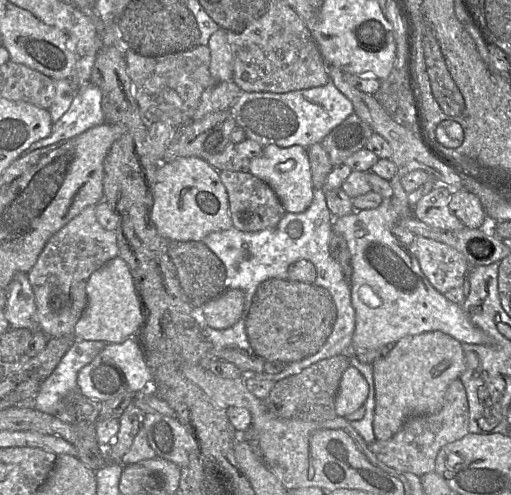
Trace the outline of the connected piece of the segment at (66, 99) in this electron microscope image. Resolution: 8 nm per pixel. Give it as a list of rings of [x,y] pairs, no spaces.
[[[68,79],[54,80],[54,85],[56,91],[55,98],[53,104],[48,109],[54,123],[52,131],[49,136],[34,142],[24,151],[23,155],[33,150],[68,140],[88,129],[105,123],[105,116],[101,106],[102,93],[96,85],[89,83],[78,89]]]

